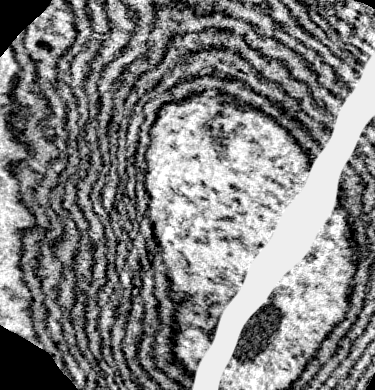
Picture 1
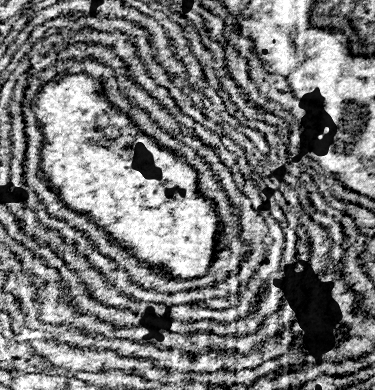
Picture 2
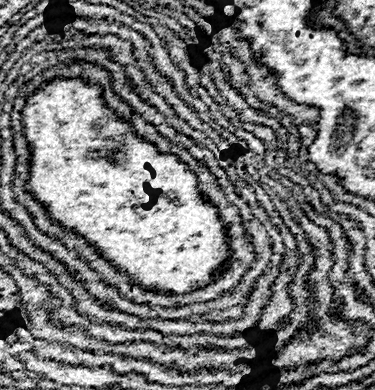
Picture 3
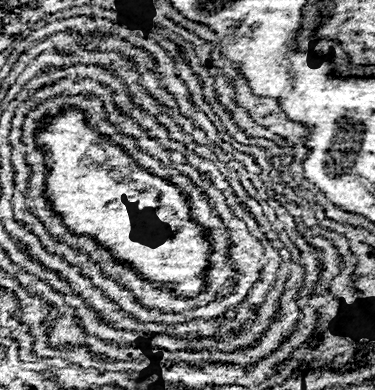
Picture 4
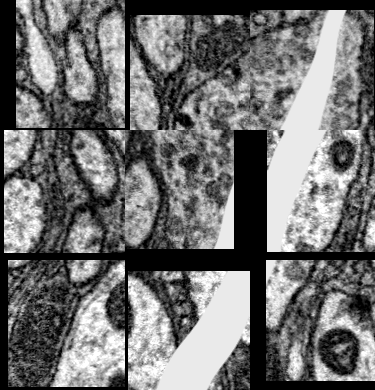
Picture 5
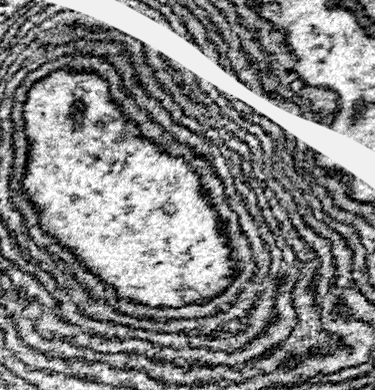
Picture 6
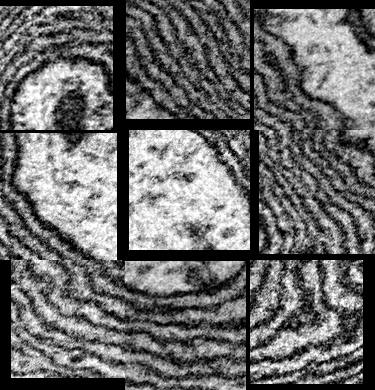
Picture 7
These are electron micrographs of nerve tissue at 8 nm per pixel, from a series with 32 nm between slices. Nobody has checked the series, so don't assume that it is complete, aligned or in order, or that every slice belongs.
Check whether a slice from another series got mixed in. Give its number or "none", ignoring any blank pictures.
5

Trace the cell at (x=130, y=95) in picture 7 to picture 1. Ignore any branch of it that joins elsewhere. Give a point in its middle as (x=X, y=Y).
(x=240, y=239)

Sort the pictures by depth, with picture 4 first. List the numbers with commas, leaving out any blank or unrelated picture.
4, 2, 3, 6, 7, 1

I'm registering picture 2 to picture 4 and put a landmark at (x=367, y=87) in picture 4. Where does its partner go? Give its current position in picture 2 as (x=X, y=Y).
(x=373, y=70)

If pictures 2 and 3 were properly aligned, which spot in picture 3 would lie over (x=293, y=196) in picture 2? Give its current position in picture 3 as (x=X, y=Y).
(x=287, y=202)

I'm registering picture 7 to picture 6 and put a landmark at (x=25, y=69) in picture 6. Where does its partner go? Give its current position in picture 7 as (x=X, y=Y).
(x=18, y=67)

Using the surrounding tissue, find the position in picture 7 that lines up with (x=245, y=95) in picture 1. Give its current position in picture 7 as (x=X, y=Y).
(x=202, y=305)

